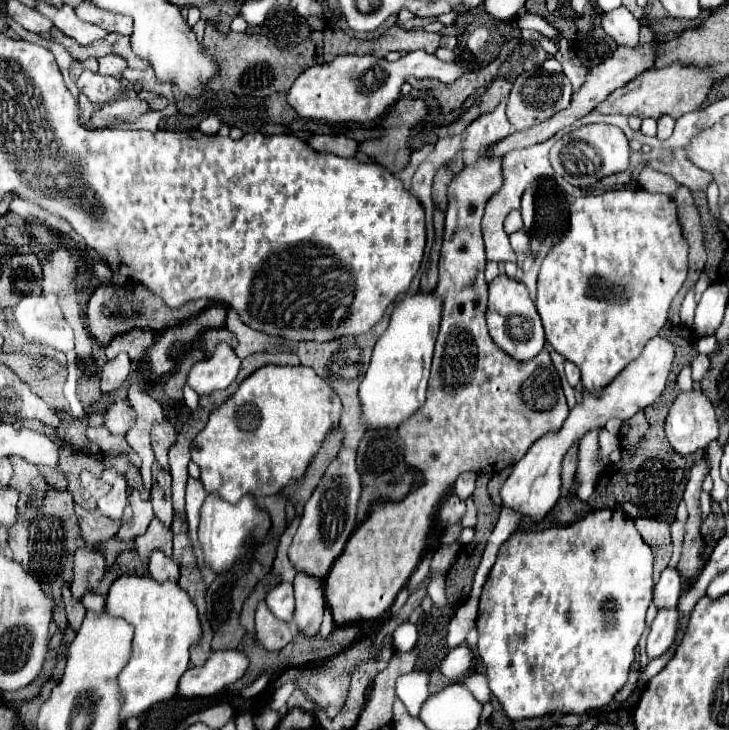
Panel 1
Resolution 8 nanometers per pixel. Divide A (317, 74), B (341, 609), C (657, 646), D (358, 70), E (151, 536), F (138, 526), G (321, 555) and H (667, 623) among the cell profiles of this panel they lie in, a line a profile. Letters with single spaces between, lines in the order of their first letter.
A D
B
C H
E
F
G

